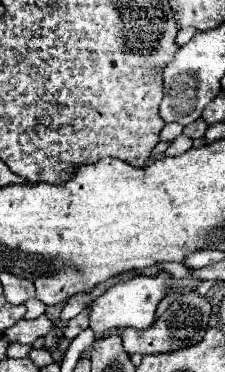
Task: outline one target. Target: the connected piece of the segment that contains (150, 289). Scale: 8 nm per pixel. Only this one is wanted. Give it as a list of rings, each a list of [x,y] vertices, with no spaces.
[[[163,274],[163,278],[149,278],[149,276],[137,276],[129,282],[115,284],[109,288],[105,294],[101,294],[93,304],[91,304],[91,318],[89,318],[89,328],[97,334],[103,336],[109,330],[121,330],[121,328],[137,328],[145,330],[153,324],[155,308],[161,302],[165,288],[167,288],[169,276]]]

